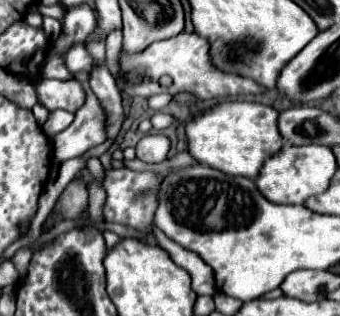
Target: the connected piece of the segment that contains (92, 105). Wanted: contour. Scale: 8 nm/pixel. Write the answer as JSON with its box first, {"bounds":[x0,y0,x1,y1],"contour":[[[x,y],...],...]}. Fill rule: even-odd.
{"bounds":[52,73,106,163],"contour":[[[78,73],[74,77],[80,79],[82,85],[86,85],[88,97],[86,97],[86,105],[78,109],[72,125],[54,137],[52,157],[58,163],[72,159],[72,157],[80,157],[94,145],[100,145],[102,141],[106,141],[104,111],[100,107],[100,101],[88,87],[88,73]]]}

